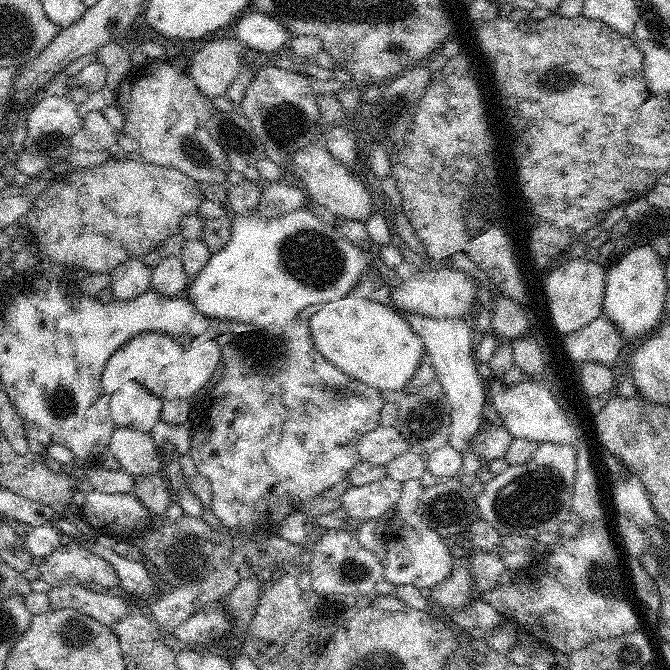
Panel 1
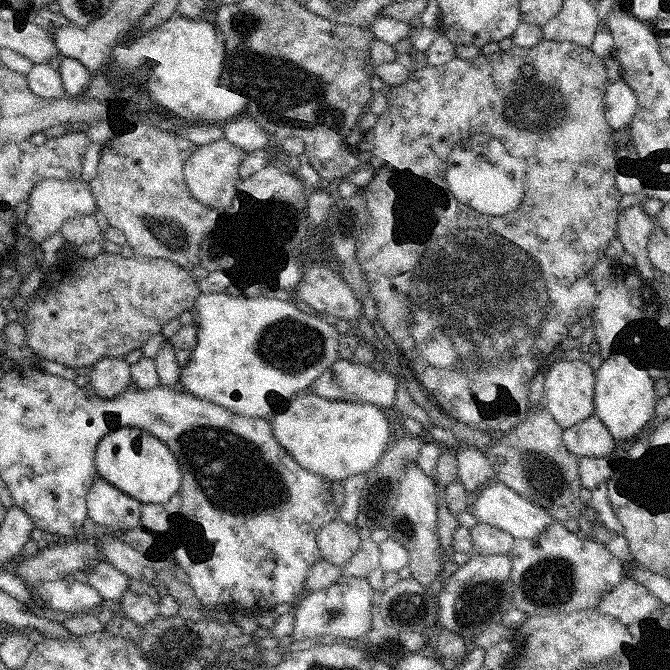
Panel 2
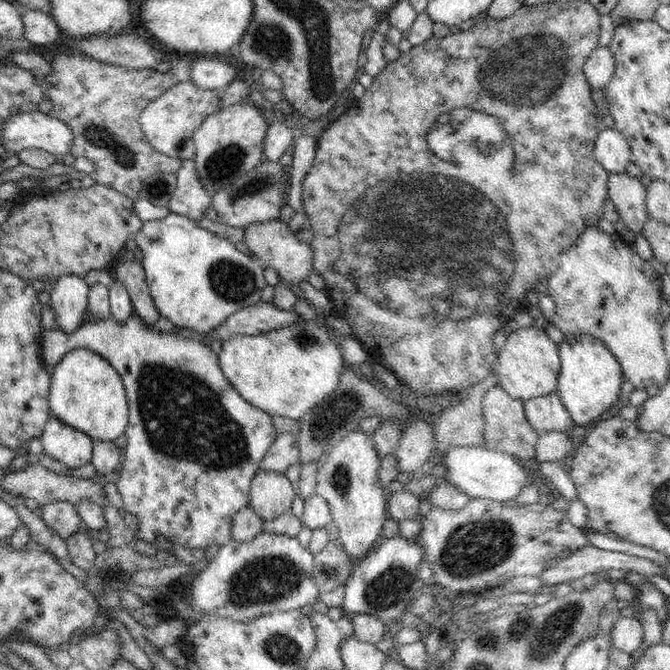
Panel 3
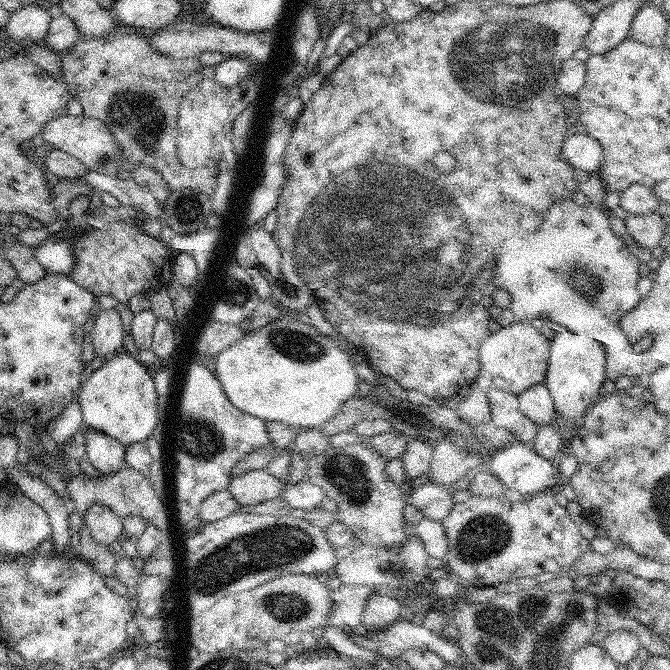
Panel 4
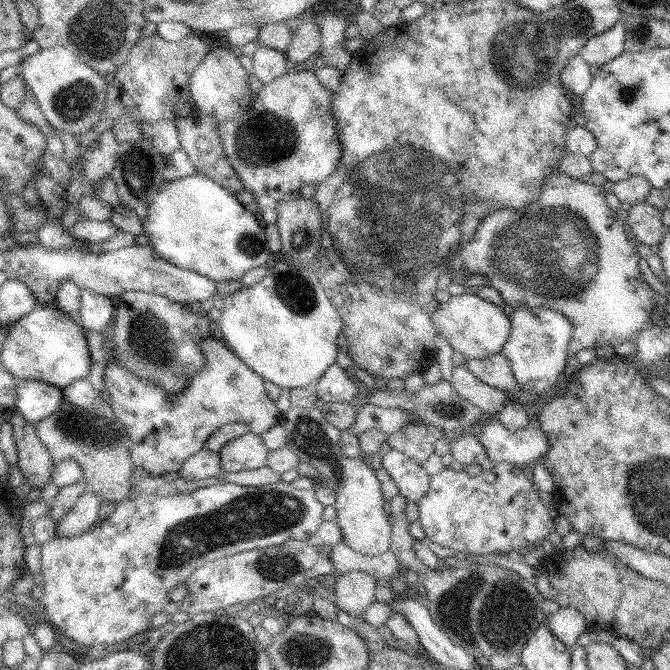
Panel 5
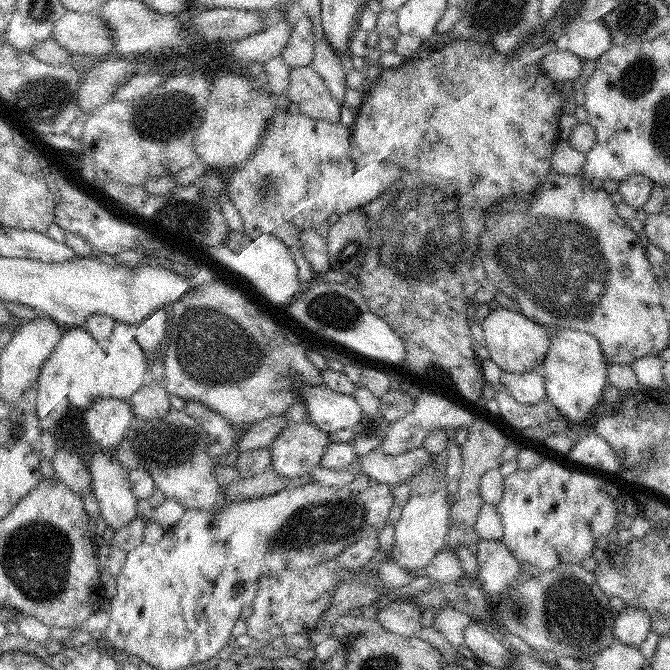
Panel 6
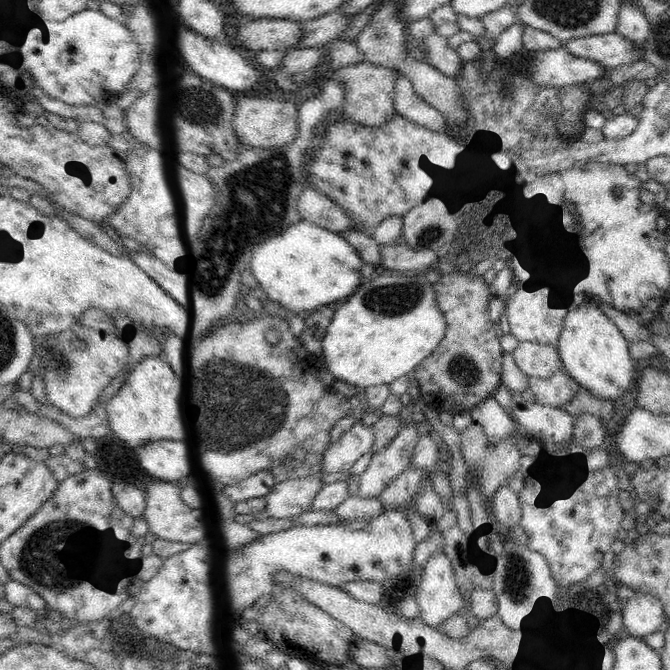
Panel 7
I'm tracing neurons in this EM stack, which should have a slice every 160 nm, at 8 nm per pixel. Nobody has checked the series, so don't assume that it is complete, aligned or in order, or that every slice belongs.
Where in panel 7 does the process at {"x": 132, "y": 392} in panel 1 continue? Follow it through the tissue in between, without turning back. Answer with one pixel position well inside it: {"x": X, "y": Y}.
{"x": 168, "y": 460}

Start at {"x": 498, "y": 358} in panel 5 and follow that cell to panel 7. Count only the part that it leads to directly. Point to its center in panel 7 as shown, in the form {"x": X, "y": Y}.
{"x": 535, "y": 359}

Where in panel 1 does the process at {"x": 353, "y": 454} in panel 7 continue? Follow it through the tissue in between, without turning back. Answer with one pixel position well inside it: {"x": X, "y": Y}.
{"x": 276, "y": 432}

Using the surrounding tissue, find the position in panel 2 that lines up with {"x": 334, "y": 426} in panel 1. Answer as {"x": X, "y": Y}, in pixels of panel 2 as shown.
{"x": 302, "y": 529}

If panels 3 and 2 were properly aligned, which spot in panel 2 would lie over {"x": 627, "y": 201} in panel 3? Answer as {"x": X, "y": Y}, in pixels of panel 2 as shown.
{"x": 635, "y": 227}

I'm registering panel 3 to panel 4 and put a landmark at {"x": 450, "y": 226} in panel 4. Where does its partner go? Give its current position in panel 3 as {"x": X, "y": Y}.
{"x": 497, "y": 230}

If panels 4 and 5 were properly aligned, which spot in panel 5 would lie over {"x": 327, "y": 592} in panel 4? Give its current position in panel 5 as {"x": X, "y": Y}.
{"x": 308, "y": 554}

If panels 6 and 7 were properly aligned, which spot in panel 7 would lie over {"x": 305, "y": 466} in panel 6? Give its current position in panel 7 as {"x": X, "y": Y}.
{"x": 307, "y": 506}

